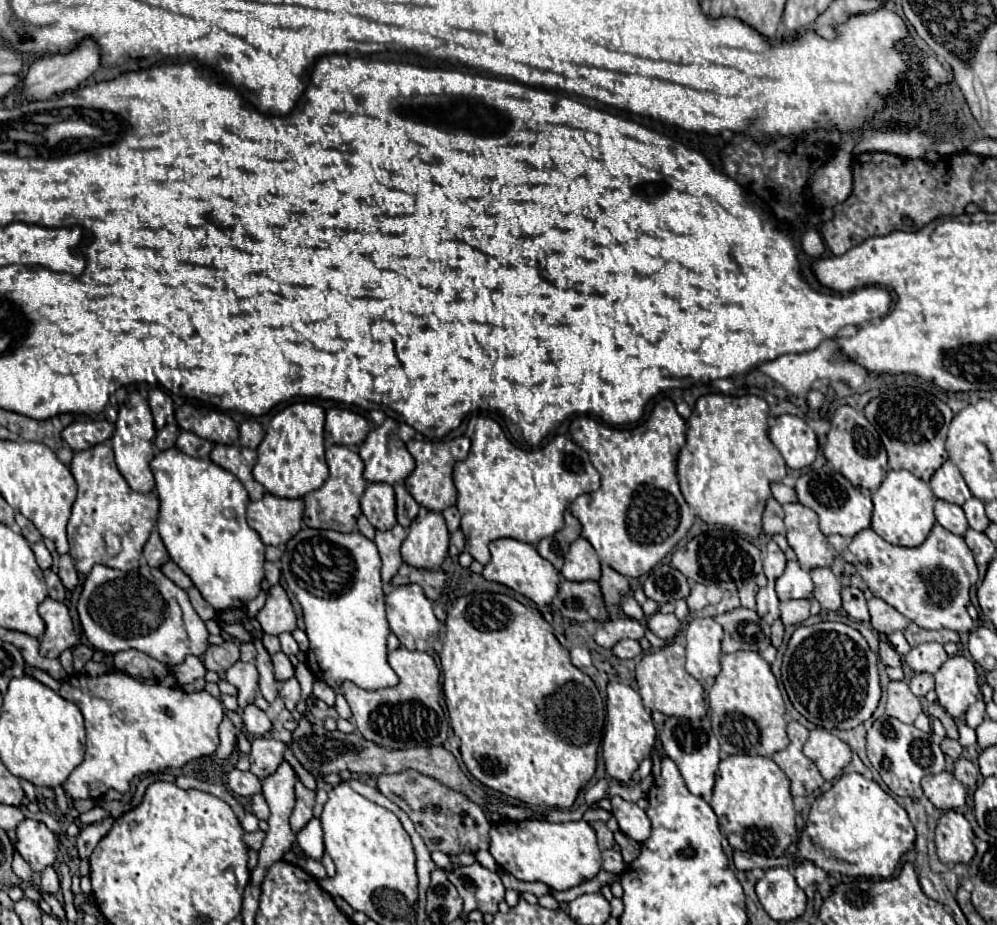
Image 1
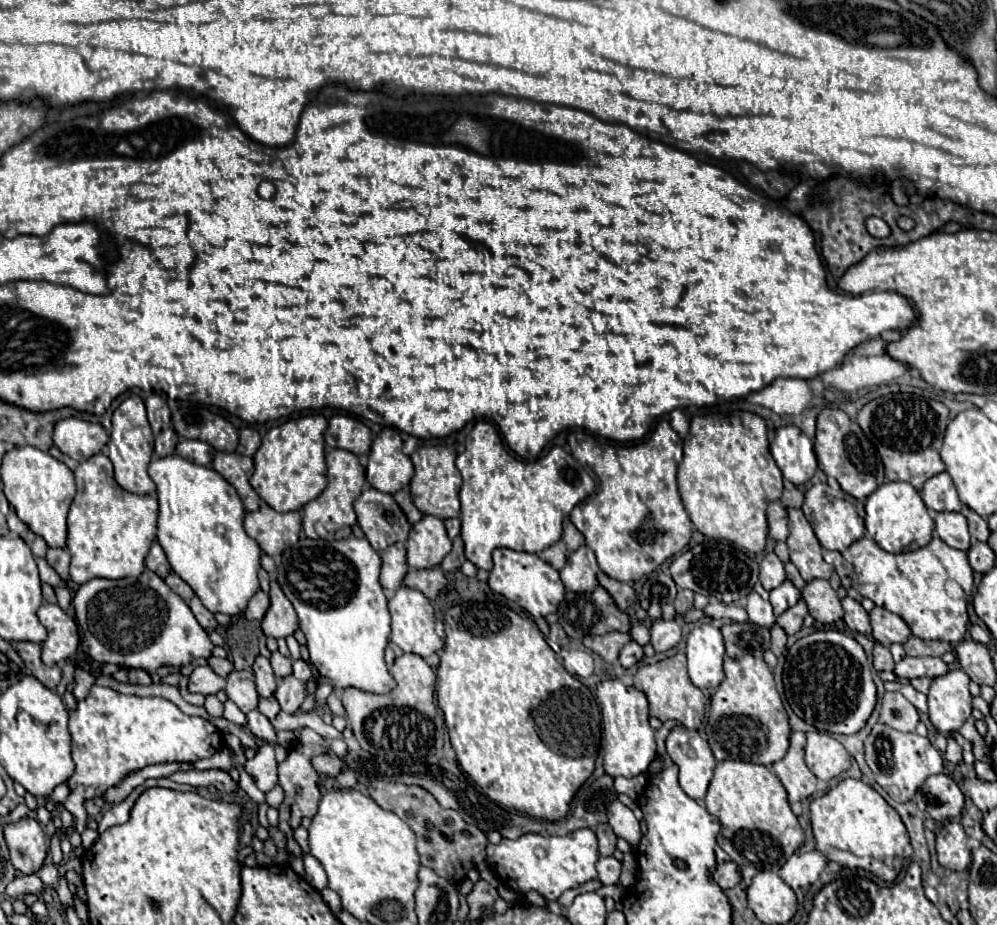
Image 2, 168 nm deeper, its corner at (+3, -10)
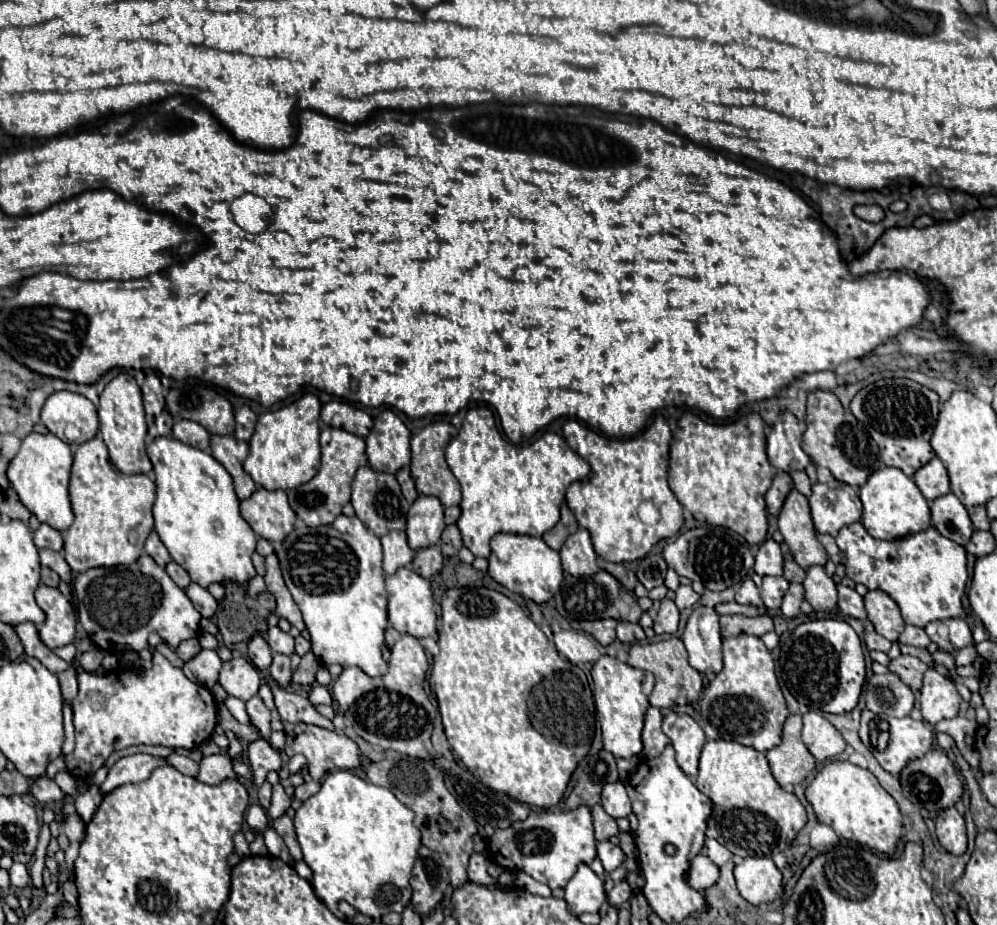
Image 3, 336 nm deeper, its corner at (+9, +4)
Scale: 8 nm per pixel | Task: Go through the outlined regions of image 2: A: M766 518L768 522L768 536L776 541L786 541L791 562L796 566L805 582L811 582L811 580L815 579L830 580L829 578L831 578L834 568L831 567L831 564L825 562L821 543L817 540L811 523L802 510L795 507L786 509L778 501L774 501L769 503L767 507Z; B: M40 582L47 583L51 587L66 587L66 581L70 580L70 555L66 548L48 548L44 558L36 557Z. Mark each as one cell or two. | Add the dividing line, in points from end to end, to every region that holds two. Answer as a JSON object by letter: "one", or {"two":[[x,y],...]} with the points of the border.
{"A":{"two":[[786,509],[788,529],[786,541]]},"B":{"two":[[44,558],[48,565],[65,581]]}}

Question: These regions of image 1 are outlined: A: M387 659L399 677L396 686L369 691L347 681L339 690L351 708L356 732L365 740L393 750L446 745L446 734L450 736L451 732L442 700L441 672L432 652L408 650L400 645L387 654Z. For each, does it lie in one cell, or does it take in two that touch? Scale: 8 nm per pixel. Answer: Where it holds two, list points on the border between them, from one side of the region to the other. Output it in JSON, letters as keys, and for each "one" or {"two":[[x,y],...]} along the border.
{"A":"one"}

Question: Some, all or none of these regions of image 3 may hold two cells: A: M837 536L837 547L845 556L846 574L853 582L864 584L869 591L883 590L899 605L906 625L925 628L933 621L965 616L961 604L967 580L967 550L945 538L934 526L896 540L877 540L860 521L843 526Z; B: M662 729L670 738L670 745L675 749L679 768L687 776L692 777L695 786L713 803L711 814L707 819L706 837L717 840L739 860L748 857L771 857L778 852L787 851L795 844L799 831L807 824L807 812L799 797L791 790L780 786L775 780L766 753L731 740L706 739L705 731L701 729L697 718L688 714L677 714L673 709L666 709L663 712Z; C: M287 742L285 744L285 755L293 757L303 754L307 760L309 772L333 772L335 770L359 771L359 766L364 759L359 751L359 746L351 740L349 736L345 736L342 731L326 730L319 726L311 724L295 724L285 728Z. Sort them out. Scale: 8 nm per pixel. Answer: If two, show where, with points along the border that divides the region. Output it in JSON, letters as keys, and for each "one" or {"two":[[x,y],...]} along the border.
{"A":"one","B":{"two":[[706,739],[698,757],[697,773],[694,781]]},"C":"one"}

